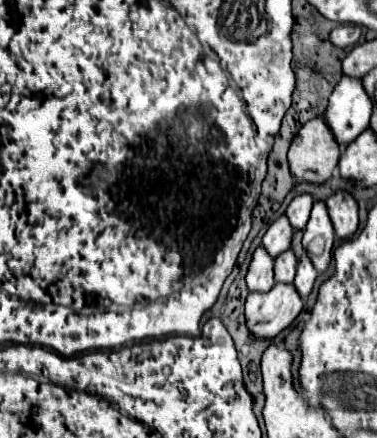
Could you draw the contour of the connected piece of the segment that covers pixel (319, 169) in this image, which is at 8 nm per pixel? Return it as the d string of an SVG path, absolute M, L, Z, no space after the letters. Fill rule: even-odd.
M315 117L301 127L291 143L287 159L297 183L321 185L331 179L339 161L339 145L331 137L323 117Z

